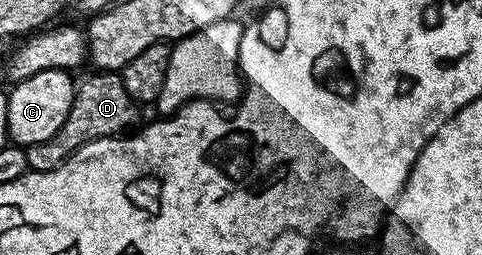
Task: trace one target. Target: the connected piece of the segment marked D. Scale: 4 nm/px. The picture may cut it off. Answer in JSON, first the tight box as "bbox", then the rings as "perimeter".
{"bbox":[25,71,139,172],"perimeter":[[[94,71],[91,74],[83,85],[81,82],[75,88],[72,107],[68,111],[68,119],[64,119],[64,127],[60,127],[60,131],[56,131],[52,139],[44,139],[44,143],[25,146],[29,172],[52,171],[60,167],[63,161],[67,161],[82,145],[101,137],[125,134],[139,124],[139,102],[128,95],[121,76],[114,71]]]}

